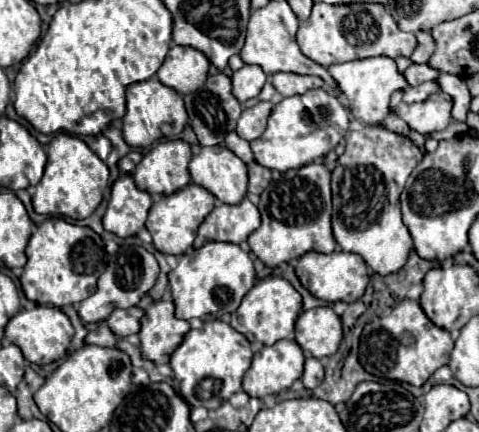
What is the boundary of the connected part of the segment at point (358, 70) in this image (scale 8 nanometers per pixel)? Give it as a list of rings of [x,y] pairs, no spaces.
[[[375,56],[375,58],[345,62],[345,64],[333,64],[327,70],[333,76],[335,84],[339,86],[341,94],[347,98],[351,118],[361,120],[367,126],[381,126],[381,128],[397,132],[401,136],[409,134],[411,128],[399,118],[399,114],[395,114],[391,110],[391,96],[393,96],[393,92],[407,88],[407,80],[397,70],[395,60],[389,60],[387,56]]]

